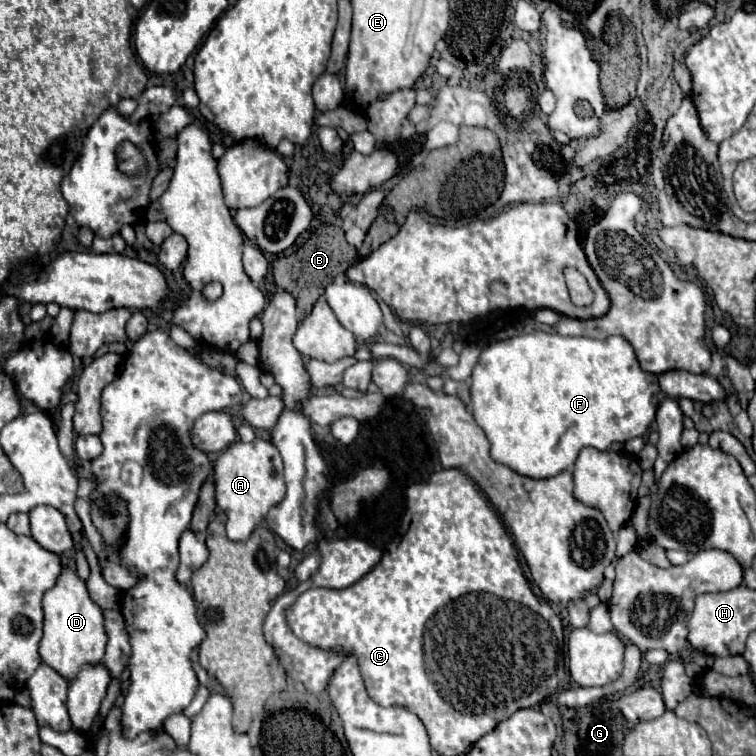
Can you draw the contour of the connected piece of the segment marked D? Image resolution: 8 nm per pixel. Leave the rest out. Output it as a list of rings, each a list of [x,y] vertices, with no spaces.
[[[63,565],[57,583],[43,595],[43,611],[45,627],[41,639],[41,657],[47,665],[57,669],[63,677],[73,679],[83,667],[101,663],[107,643],[103,609],[91,599],[85,581],[69,565]]]

